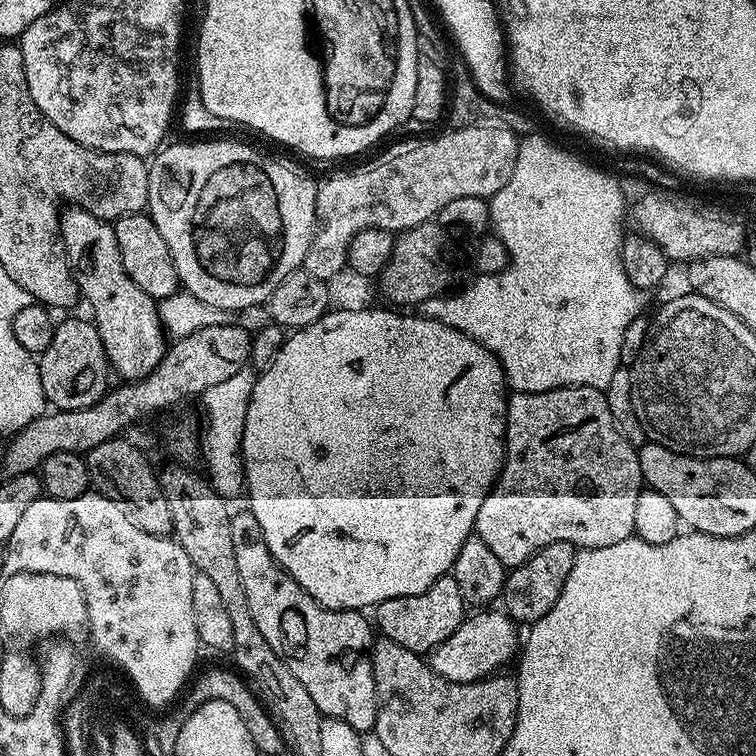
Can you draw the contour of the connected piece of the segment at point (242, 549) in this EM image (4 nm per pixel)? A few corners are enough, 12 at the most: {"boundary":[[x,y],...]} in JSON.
{"boundary":[[232,512],[246,602],[321,717],[376,727],[374,628],[324,608]]}

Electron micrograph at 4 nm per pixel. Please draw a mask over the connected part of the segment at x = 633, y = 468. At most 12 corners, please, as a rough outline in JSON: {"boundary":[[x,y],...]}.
{"boundary":[[601,389],[512,392],[475,535],[505,569],[634,536]]}

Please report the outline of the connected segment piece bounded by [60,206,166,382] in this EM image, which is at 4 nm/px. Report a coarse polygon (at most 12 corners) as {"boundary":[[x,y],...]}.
{"boundary":[[60,214],[68,265],[125,381],[166,351],[157,301],[122,266],[112,224]]}

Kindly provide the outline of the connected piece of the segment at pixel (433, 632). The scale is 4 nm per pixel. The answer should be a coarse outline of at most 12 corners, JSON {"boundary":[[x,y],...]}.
{"boundary":[[449,574],[377,604],[383,639],[431,654],[466,619]]}

